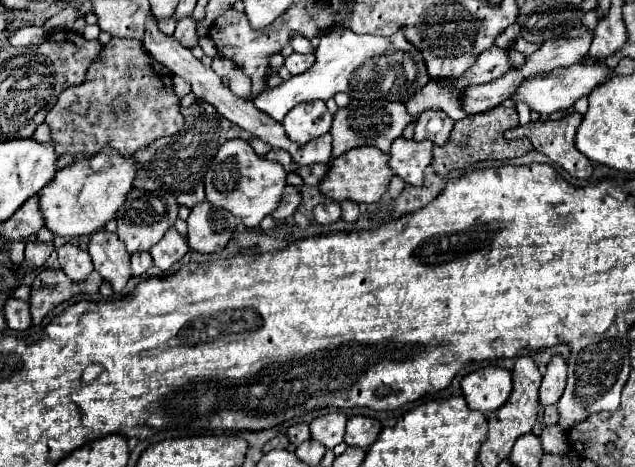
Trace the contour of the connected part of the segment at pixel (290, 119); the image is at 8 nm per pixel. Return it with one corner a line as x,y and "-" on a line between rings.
313,101
313,105
297,105
297,109
291,109
285,115
283,127
291,141
307,143
329,133
331,119
333,115
325,107
325,103

